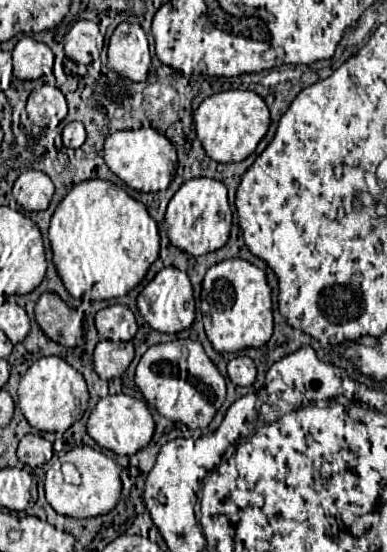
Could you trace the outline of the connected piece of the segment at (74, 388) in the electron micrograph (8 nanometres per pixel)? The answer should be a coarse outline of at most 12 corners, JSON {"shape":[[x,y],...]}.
{"shape":[[47,356],[19,382],[19,408],[43,432],[87,410],[83,376]]}

